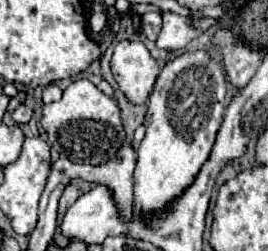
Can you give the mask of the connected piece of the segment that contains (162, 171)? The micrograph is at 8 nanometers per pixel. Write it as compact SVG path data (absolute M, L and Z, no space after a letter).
M204 49L182 53L168 61L150 93L146 137L138 149L134 171L134 209L158 211L178 197L198 175L214 145L226 111L224 69Z

